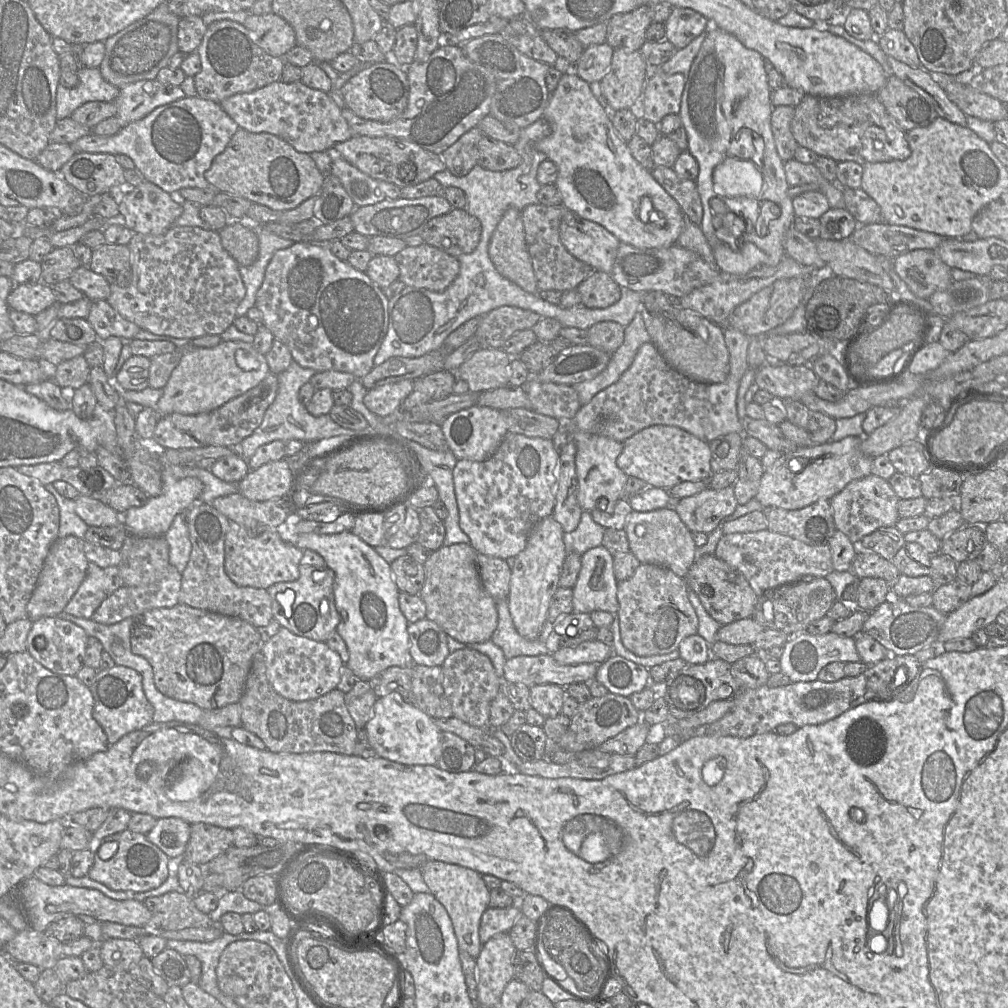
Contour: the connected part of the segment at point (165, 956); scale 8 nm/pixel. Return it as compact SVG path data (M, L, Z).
M166 947L153 957L151 962L155 971L167 981L169 986L182 988L192 981L184 956L176 950Z

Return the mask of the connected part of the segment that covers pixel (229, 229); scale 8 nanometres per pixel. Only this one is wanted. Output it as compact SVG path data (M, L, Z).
M231 220L218 232L223 248L239 266L250 266L257 260L259 241L251 227L245 227L240 221Z

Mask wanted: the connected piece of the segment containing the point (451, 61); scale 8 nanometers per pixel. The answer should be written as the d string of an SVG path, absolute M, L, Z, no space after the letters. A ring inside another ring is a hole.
M441 44L427 60L424 62L414 61L404 69L406 69L409 84L409 95L407 106L401 117L390 122L366 120L357 116L349 108L344 107L341 109L341 113L349 125L352 135L405 139L428 151L441 155L464 133L478 126L483 117L490 114L490 104L496 91L494 75L488 68L467 58L461 46Z

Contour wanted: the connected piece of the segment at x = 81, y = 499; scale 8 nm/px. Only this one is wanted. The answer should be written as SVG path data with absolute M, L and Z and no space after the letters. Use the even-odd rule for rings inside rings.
M79 495L75 499L76 514L89 527L109 527L122 523L122 515L100 500Z

